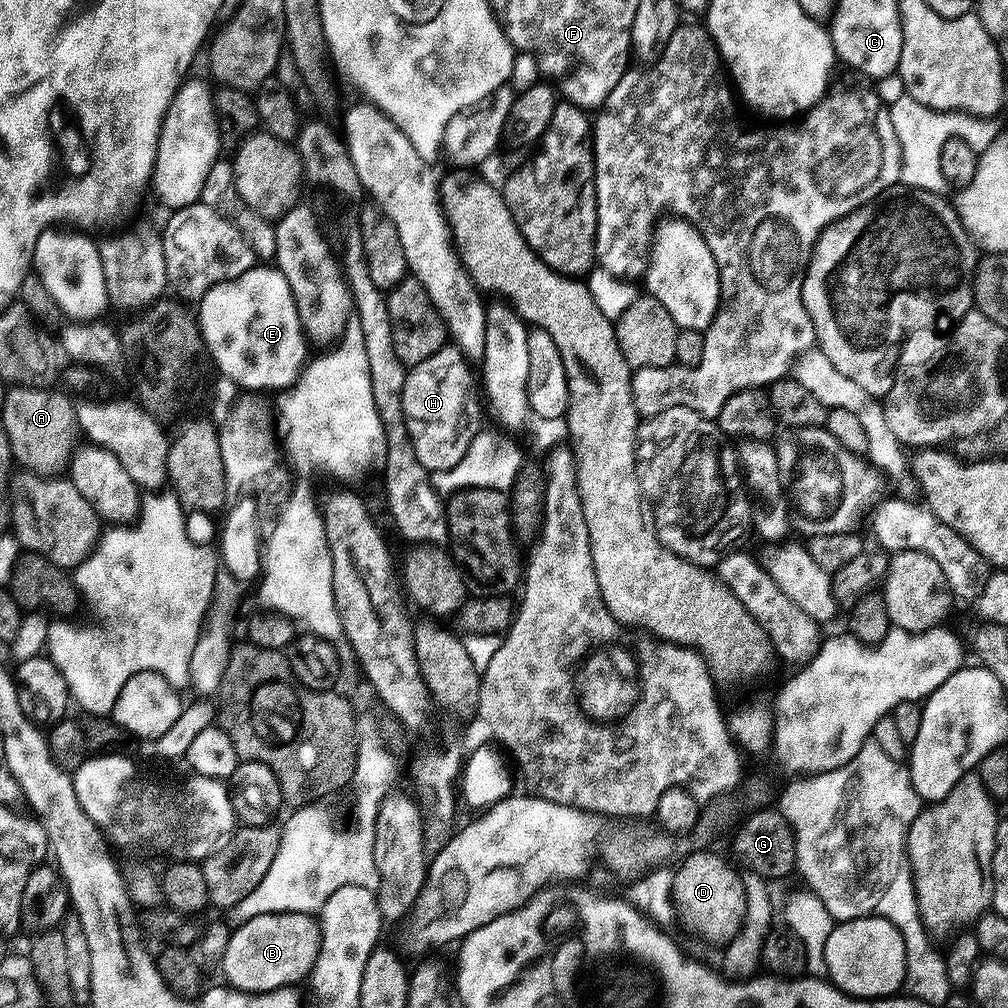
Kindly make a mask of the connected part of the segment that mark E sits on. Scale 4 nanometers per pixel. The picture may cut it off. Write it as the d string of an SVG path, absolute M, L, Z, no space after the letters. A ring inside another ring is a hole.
M257 266L233 280L222 280L200 297L198 307L200 334L204 337L207 355L212 355L222 375L242 384L246 390L258 390L264 384L268 388L288 388L296 383L305 367L309 345L300 326L292 291L279 268Z

